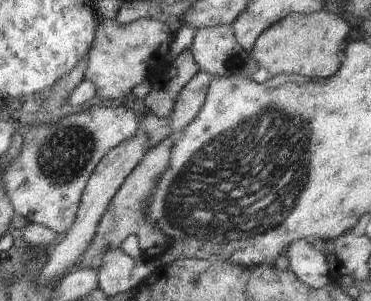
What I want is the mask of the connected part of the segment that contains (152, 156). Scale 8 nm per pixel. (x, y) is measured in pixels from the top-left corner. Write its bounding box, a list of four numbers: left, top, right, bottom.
[63,137,173,277]

